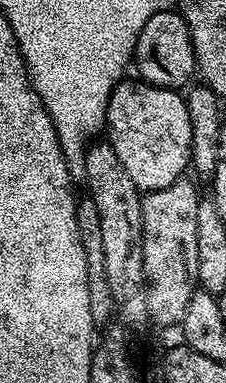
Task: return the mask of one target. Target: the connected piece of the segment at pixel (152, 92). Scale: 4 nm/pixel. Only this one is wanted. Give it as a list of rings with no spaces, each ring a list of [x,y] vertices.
[[[141,79],[130,80],[119,81],[110,96],[106,112],[106,129],[108,134],[110,133],[108,142],[138,190],[151,193],[160,187],[176,183],[178,178],[187,172],[192,147],[192,123],[188,119],[186,98],[179,90],[162,89],[159,85],[149,85]]]

